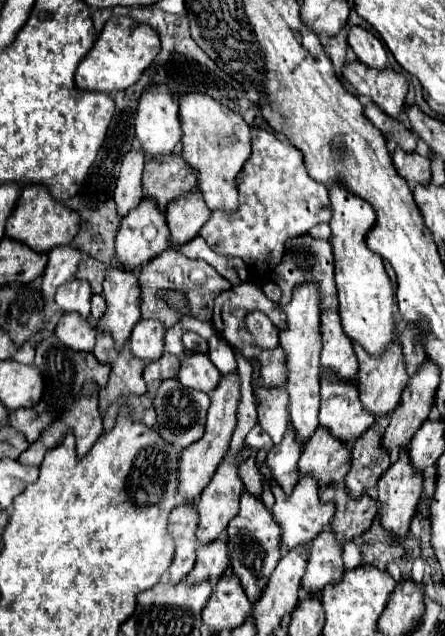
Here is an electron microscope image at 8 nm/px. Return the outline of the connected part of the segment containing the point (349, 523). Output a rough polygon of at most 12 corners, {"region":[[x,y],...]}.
{"region":[[344,485],[320,487],[336,505],[330,527],[346,545],[368,531],[378,513],[368,495],[350,499]]}

